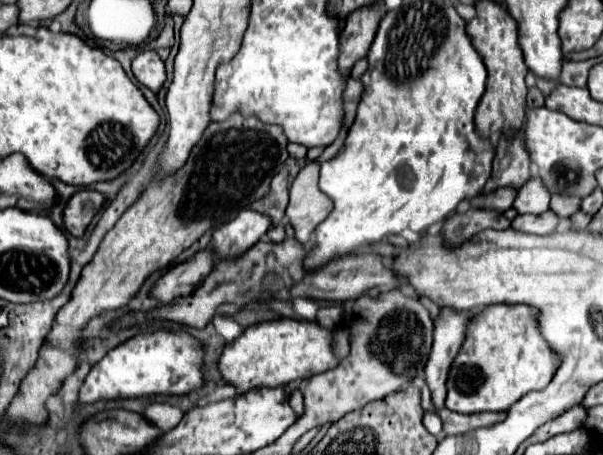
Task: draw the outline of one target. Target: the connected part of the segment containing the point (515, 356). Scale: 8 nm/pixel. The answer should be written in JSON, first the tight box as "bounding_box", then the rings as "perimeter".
{"bounding_box":[445,303,561,411],"perimeter":[[[507,303],[487,305],[475,315],[475,323],[471,323],[471,331],[467,331],[467,339],[449,371],[445,405],[451,411],[507,411],[525,393],[549,385],[561,359],[541,335],[537,315],[535,307]]]}

